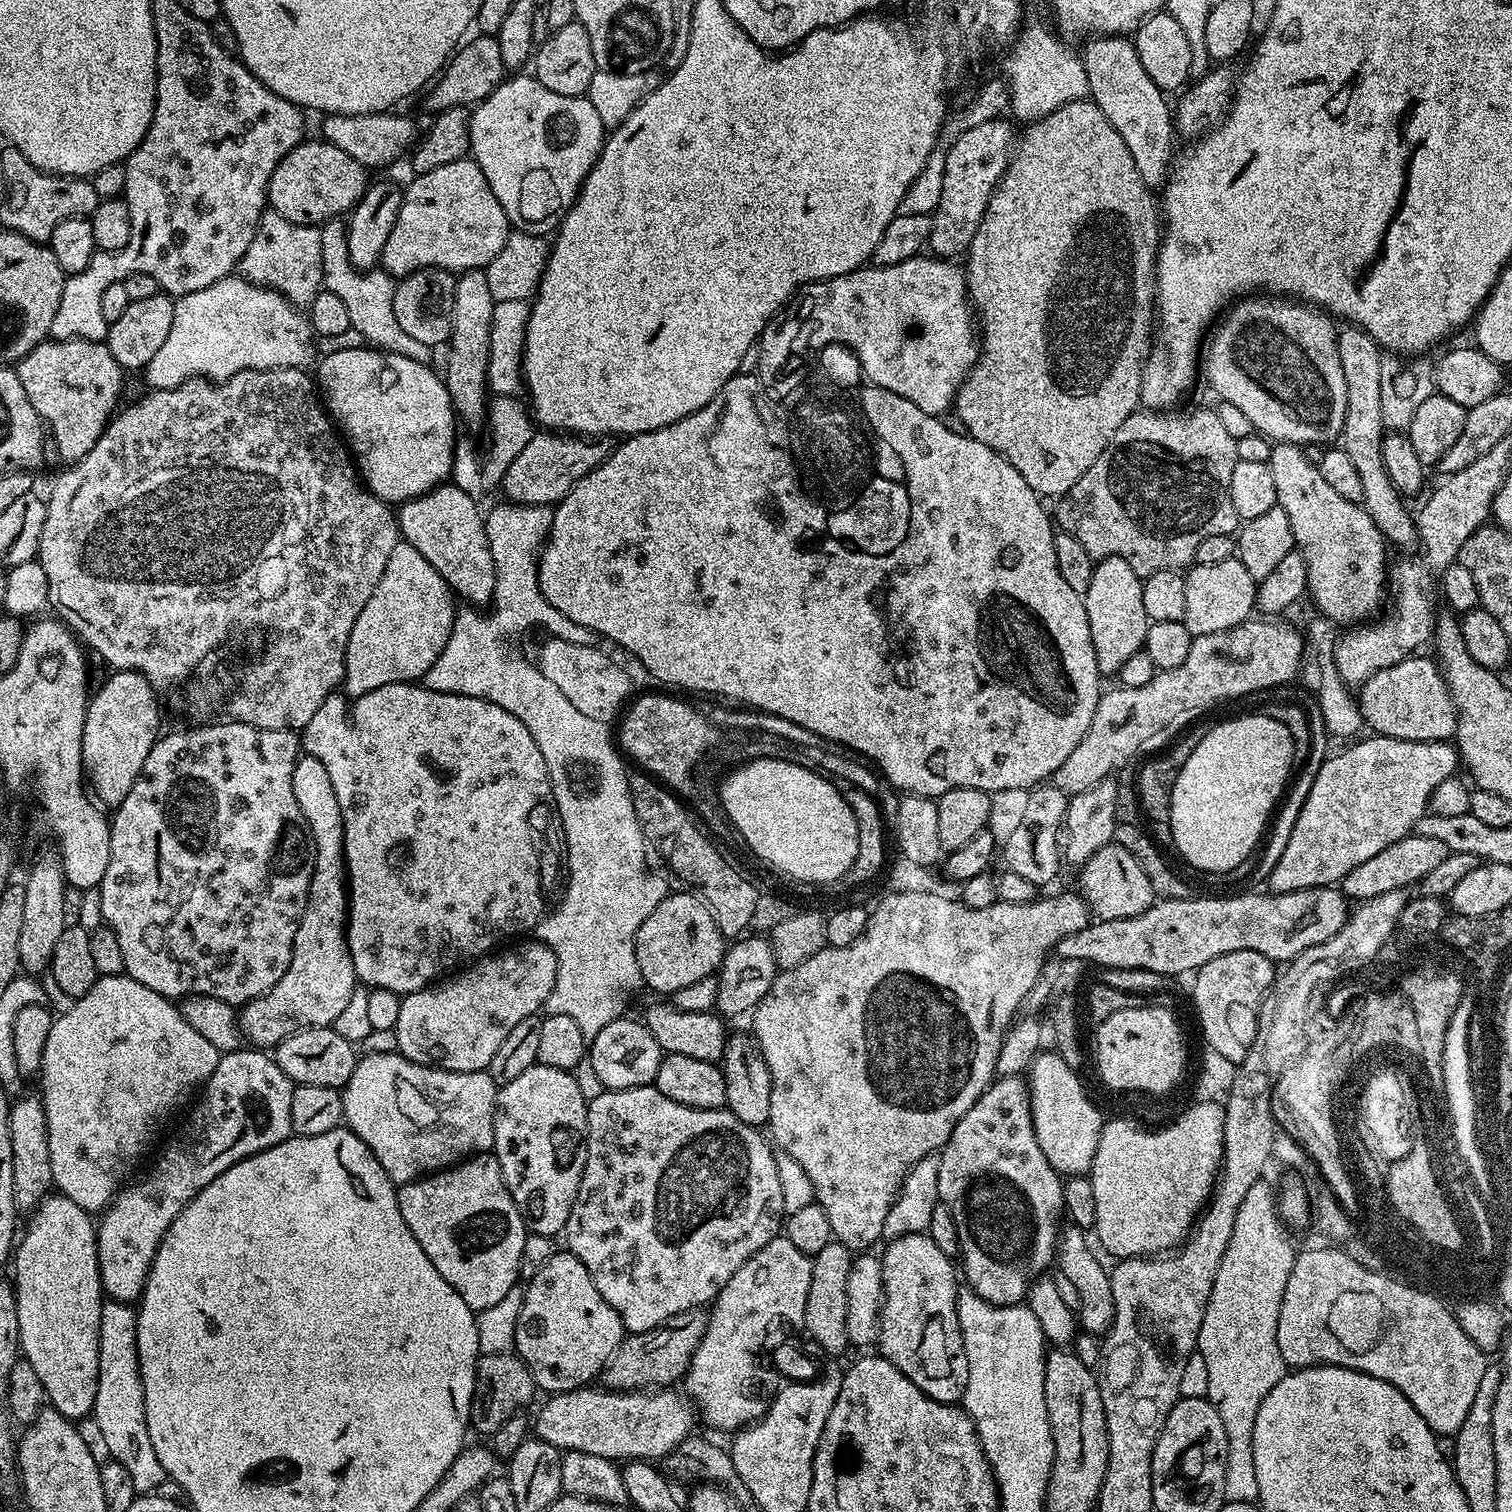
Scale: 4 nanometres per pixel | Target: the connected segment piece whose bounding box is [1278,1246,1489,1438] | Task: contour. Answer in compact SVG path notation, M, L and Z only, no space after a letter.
M1336 1246L1328 1247L1330 1248L1312 1248L1309 1252L1301 1251L1294 1262L1294 1270L1290 1270L1287 1299L1289 1301L1301 1300L1301 1304L1285 1302L1278 1314L1278 1350L1282 1350L1282 1358L1285 1365L1289 1369L1295 1370L1298 1368L1311 1368L1318 1364L1337 1364L1339 1368L1353 1368L1359 1372L1370 1374L1374 1378L1378 1378L1382 1382L1386 1382L1398 1389L1408 1399L1410 1406L1414 1406L1414 1410L1418 1410L1418 1414L1422 1414L1422 1418L1432 1427L1432 1431L1436 1433L1437 1437L1455 1437L1457 1430L1462 1426L1462 1422L1466 1422L1466 1413L1470 1411L1470 1405L1474 1403L1474 1394L1478 1390L1478 1385L1482 1383L1482 1374L1489 1363L1484 1351L1479 1349L1466 1336L1465 1331L1462 1330L1462 1327L1456 1321L1455 1311L1451 1307L1448 1309L1440 1301L1443 1299L1439 1295L1419 1286L1413 1286L1411 1283L1403 1284L1400 1281L1392 1280L1382 1273L1362 1266L1355 1255L1349 1254Z

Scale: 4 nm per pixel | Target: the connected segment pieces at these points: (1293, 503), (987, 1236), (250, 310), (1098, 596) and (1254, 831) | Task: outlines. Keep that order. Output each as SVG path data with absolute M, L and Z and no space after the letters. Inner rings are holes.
M1273 443L1267 464L1274 474L1277 505L1286 510L1290 518L1293 545L1304 559L1304 573L1308 579L1307 595L1310 600L1312 596L1317 610L1336 624L1355 626L1361 622L1371 621L1381 611L1380 603L1385 603L1386 581L1389 579L1390 567L1390 560L1384 557L1385 538L1378 530L1378 526L1374 526L1370 514L1363 506L1346 502L1346 498L1341 498L1326 483L1326 478L1322 478L1319 467L1310 462L1301 445Z
M1019 1075L1001 1076L993 1079L987 1090L970 1106L970 1110L954 1126L950 1138L938 1153L940 1165L938 1166L938 1200L945 1204L954 1218L954 1226L958 1230L958 1242L960 1243L959 1263L964 1263L962 1268L962 1280L978 1298L982 1298L991 1304L1006 1306L1007 1304L1021 1303L1028 1295L1028 1287L1032 1285L1037 1276L1045 1275L1053 1267L1056 1259L1056 1246L1058 1237L1062 1231L1062 1213L1064 1210L1064 1180L1059 1172L1054 1171L1050 1162L1046 1162L1046 1154L1042 1154L1042 1148L1038 1146L1038 1140L1034 1134L1032 1125L1032 1104L1028 1101L1028 1085Z
M233 274L206 286L206 290L194 290L179 297L174 306L174 323L170 335L150 358L142 376L149 389L177 388L182 382L203 378L219 382L238 374L242 370L266 370L267 368L304 368L307 360L314 356L314 333L307 315L297 305L288 301L273 288L259 288L239 274Z
M1111 556L1096 565L1094 578L1090 578L1090 590L1086 590L1083 597L1086 618L1090 622L1090 638L1094 642L1094 654L1101 674L1119 673L1122 662L1144 647L1150 621L1142 607L1143 585L1141 576L1134 574L1122 558Z
M1265 714L1259 716L1240 716L1237 720L1224 720L1221 724L1216 724L1207 729L1205 737L1198 742L1198 746L1190 754L1190 758L1186 758L1186 762L1180 768L1178 778L1174 782L1174 790L1172 791L1172 805L1170 806L1170 818L1168 824L1172 828L1172 840L1176 843L1176 848L1180 851L1180 856L1192 868L1197 868L1200 872L1216 872L1223 874L1238 866L1240 862L1247 856L1253 855L1257 851L1256 843L1260 840L1260 835L1264 832L1264 823L1268 820L1268 815L1272 812L1272 807L1276 804L1276 799L1284 792L1284 783L1288 780L1288 771L1294 768L1292 760L1292 738L1289 730L1280 722L1276 722L1274 718L1270 718Z

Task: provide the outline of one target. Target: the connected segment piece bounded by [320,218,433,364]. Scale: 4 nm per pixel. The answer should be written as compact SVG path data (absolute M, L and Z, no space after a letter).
M343 219L327 221L320 228L322 238L322 274L323 287L330 294L338 294L340 301L350 313L351 331L365 336L369 345L382 352L393 352L402 358L410 358L419 364L431 361L433 349L427 344L410 338L402 326L398 326L398 318L394 318L394 294L397 281L383 270L361 270L354 266L350 246L348 245L348 230Z

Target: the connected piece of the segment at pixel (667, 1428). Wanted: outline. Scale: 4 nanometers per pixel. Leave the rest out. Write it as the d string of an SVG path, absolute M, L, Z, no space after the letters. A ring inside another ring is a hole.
M585 1386L557 1392L545 1399L548 1401L536 1420L534 1416L535 1439L550 1442L564 1452L582 1450L582 1454L598 1454L598 1458L613 1462L663 1461L693 1435L693 1405L679 1391L672 1391L676 1390L617 1392L603 1386Z

